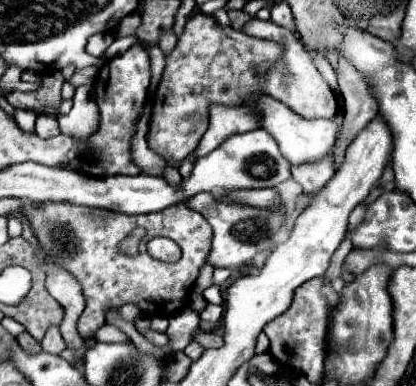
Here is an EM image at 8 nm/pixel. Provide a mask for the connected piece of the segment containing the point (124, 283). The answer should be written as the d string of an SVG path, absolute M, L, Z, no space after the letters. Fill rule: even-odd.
M22 201L22 203L24 203L22 213L28 217L30 227L32 227L34 235L40 243L42 261L66 269L82 285L82 291L84 291L84 297L86 297L86 309L78 319L78 333L80 333L82 339L94 337L94 333L104 325L106 313L110 309L118 309L120 305L126 305L126 303L136 305L146 315L162 313L169 316L182 309L182 307L186 307L192 285L194 285L200 269L208 263L210 239L212 239L210 225L194 209L186 207L186 203L176 203L176 205L170 205L170 207L166 207L158 213L150 213L150 215L118 215L114 211L108 211L108 209L78 207L74 203L30 203L30 201ZM136 227L146 229L146 237L140 241L140 253L136 257L128 257L128 255L118 253L118 243ZM156 235L176 241L178 247L182 249L182 257L174 263L154 259L146 251L146 243Z

